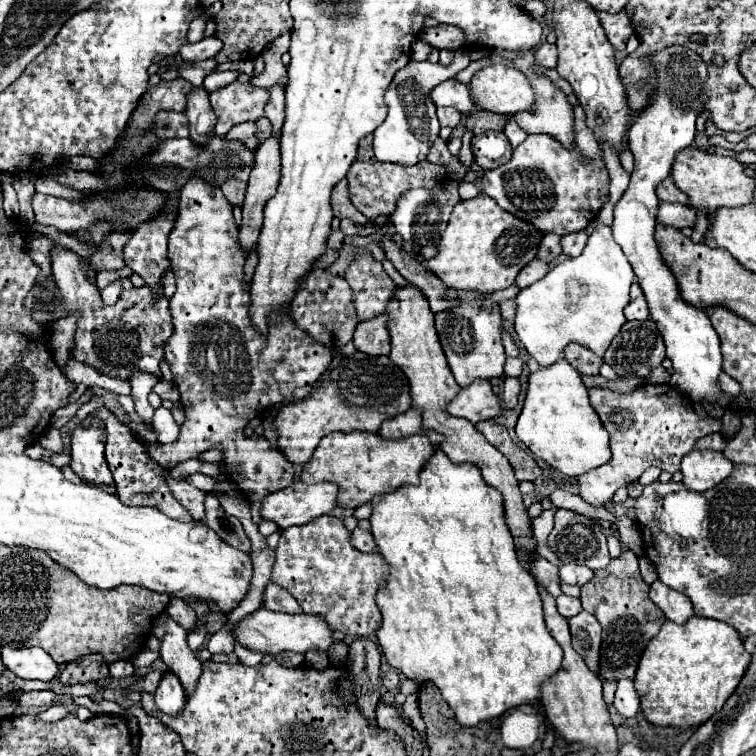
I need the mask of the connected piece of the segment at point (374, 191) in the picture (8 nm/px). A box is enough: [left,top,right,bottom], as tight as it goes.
[348,136,446,218]

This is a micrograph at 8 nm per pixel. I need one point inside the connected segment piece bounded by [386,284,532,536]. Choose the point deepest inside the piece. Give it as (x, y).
(416, 349)

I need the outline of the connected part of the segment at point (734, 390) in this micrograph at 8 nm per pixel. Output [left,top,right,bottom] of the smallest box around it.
[718,372,740,396]

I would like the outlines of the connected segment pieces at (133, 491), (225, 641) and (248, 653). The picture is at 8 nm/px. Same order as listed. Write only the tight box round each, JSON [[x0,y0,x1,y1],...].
[[90,408,192,522],[208,626,236,654],[236,644,263,666]]

